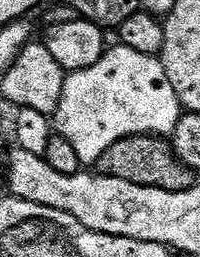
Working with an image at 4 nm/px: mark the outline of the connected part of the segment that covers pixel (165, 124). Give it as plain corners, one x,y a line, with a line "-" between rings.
117,43
115,47
106,48
103,59
83,71
68,74
63,85
63,99
55,114
55,129
71,147
75,147
82,166
96,166
97,161
119,139
124,137
143,137
156,135
168,138
175,131
182,115
181,100
175,95
175,87
171,87
171,79
167,79
167,71
160,57
143,55
139,51
131,51
131,47

